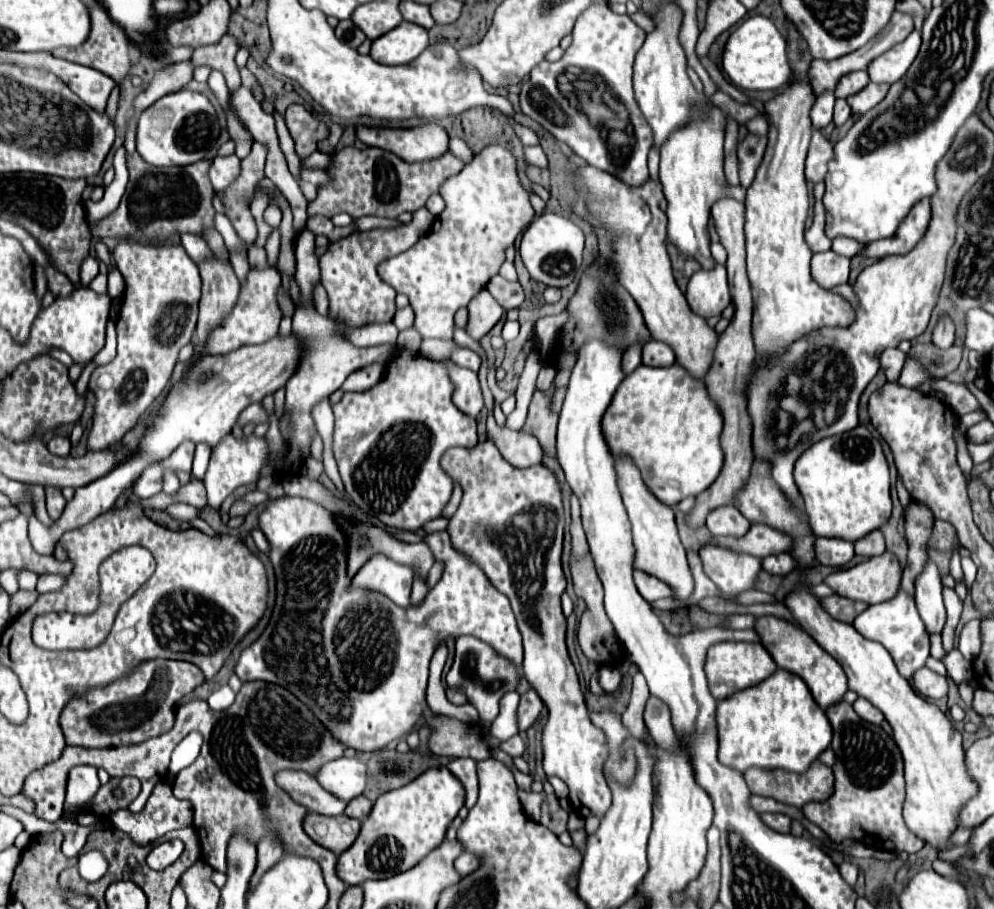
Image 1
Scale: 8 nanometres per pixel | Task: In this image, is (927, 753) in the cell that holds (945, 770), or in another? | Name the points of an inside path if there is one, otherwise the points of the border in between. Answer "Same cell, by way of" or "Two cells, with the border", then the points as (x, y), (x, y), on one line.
Same cell, by way of (938, 762)

